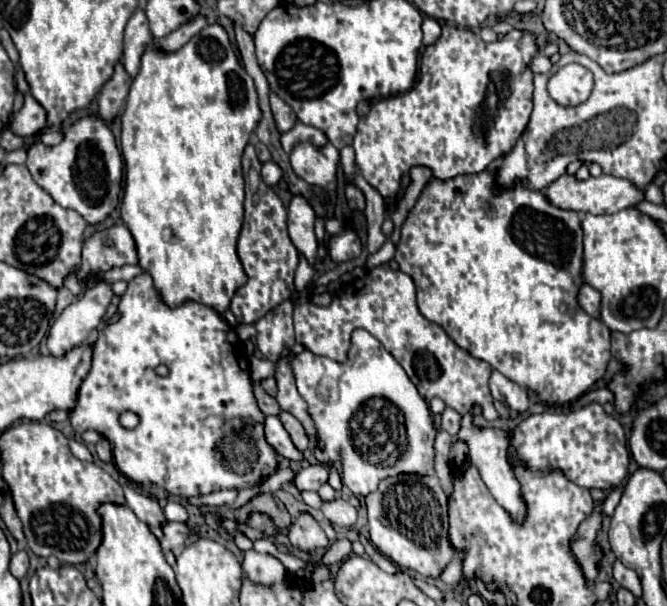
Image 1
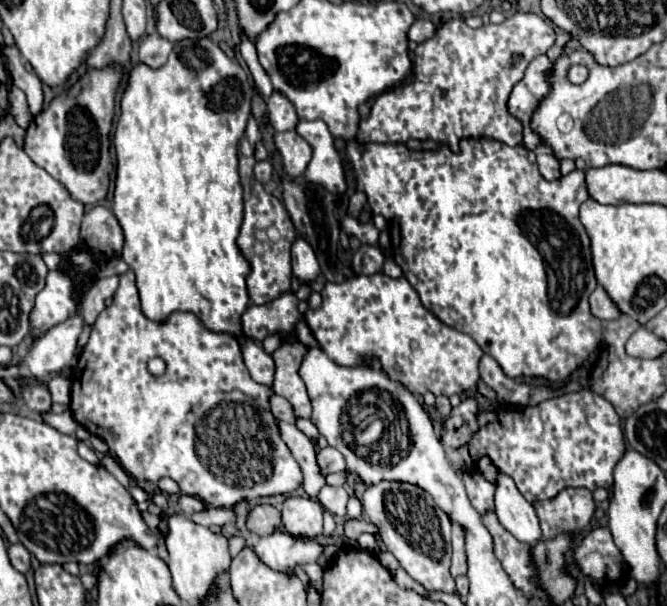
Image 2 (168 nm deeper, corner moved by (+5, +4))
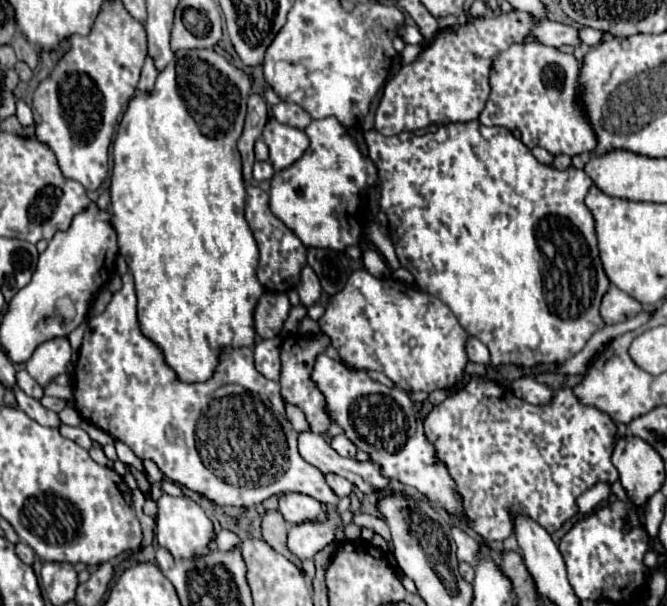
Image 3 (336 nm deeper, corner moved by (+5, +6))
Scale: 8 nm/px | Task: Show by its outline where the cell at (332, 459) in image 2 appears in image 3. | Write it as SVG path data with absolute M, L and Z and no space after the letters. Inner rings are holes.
M341 434L341 436L335 436L335 438L331 440L331 448L333 448L337 454L345 456L345 458L353 458L355 452L357 452L357 448L355 448L343 434Z

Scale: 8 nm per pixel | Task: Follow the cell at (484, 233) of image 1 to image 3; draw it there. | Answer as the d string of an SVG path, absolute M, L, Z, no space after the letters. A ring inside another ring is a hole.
M471 120L465 124L449 124L439 126L437 132L427 132L423 136L415 136L413 132L401 132L397 136L383 136L377 130L369 130L363 134L363 140L369 150L369 158L377 166L377 184L381 188L381 200L379 206L387 214L389 220L389 234L397 252L397 258L403 268L407 268L411 274L415 274L415 284L439 298L445 306L451 308L459 324L475 338L479 338L491 352L491 370L489 378L499 380L499 372L495 368L503 364L515 364L515 366L539 366L539 364L561 364L569 358L573 358L577 352L583 350L587 340L603 328L603 320L599 316L599 304L609 288L609 278L605 278L599 250L597 250L597 238L595 238L595 226L593 218L585 206L585 196L589 188L593 186L591 178L573 166L567 170L555 170L553 166L539 164L531 150L515 138L507 128L501 126L481 126L479 120Z

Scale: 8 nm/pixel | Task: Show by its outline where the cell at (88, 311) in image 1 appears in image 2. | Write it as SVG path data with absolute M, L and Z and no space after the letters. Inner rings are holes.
M77 312L63 324L53 326L37 342L33 342L31 350L19 364L27 366L29 372L37 378L49 378L55 372L65 370L75 358L77 338L81 330L83 330L83 318Z

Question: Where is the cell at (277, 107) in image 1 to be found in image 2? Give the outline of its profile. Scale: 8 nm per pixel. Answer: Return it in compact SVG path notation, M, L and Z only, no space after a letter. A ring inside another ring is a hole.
M273 92L273 96L267 100L267 110L269 110L269 124L275 130L295 130L299 116L285 96Z

